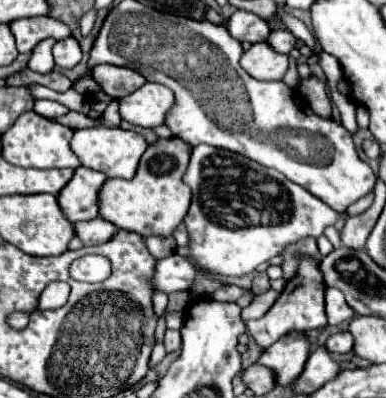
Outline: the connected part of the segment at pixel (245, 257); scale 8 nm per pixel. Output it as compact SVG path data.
M206 144L194 146L184 182L192 188L192 204L184 218L190 246L176 248L176 252L194 258L210 274L244 276L256 272L260 264L280 256L288 244L308 236L320 238L324 228L341 215L280 172Z

